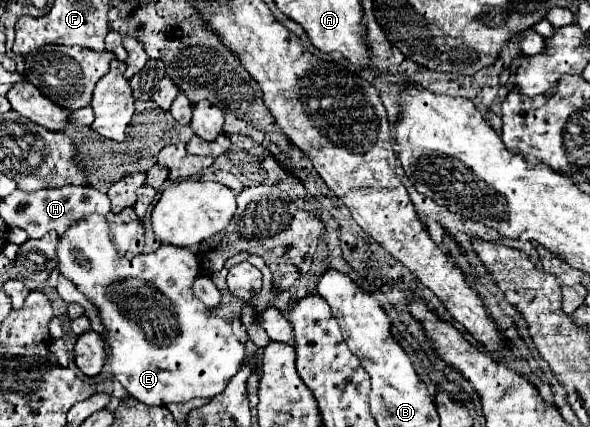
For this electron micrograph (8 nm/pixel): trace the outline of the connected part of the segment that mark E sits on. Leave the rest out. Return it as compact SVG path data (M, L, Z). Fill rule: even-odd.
M89 216L85 218L85 222L77 222L77 226L71 226L69 232L65 232L61 238L59 238L59 246L57 246L57 258L59 258L59 272L63 276L67 276L97 308L99 308L99 316L105 324L105 330L107 330L107 340L111 344L111 372L113 376L125 386L125 390L129 392L129 396L137 398L139 402L147 404L147 406L167 406L167 404L173 404L173 402L189 402L193 398L211 398L213 394L219 394L221 390L225 390L225 386L229 384L229 380L235 376L235 372L241 368L243 364L243 358L245 358L245 346L233 336L231 332L231 322L225 322L223 318L217 318L217 316L211 316L209 314L209 308L197 300L193 296L193 290L191 290L191 284L195 280L195 276L199 274L199 262L195 258L195 254L187 248L179 248L179 246L173 246L173 244L161 244L155 252L151 254L139 254L131 260L123 258L117 254L115 246L111 244L109 236L109 226L107 226L107 220L101 218L101 216Z

